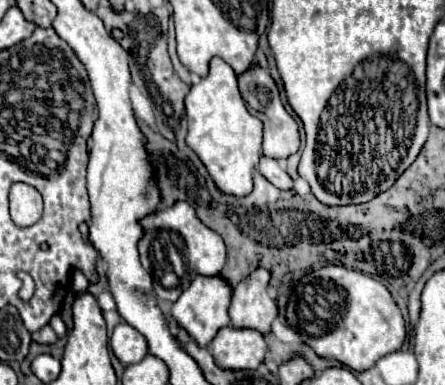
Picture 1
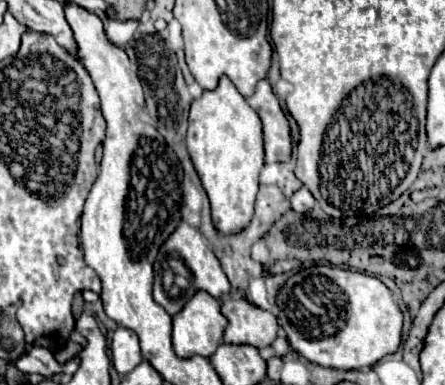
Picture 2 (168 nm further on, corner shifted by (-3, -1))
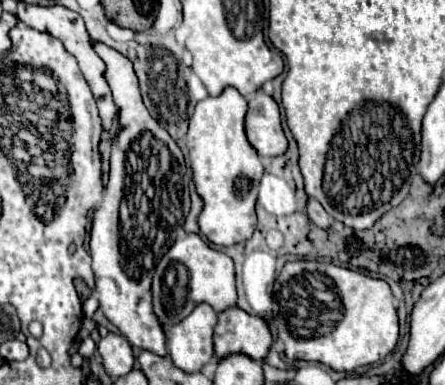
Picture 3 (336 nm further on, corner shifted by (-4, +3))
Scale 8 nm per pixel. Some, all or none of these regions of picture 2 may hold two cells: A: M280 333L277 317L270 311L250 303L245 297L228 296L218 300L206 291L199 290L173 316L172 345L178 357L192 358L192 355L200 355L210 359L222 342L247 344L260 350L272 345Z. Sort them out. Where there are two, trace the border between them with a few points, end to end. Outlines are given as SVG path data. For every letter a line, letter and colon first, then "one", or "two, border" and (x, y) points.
A: two, border (221, 300), (220, 310), (227, 320), (222, 337), (223, 341)

